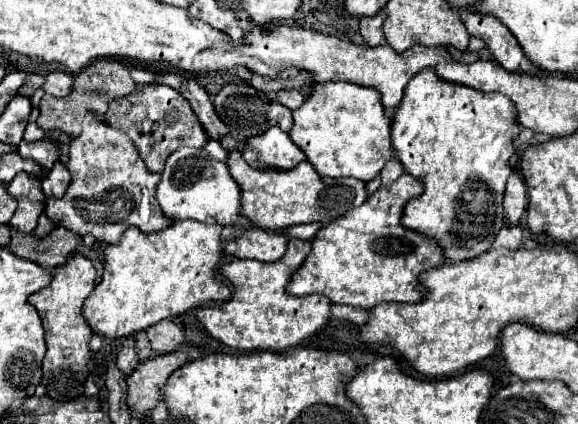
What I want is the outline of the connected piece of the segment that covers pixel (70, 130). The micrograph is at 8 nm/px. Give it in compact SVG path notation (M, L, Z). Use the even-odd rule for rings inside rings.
M98 59L96 63L90 63L80 75L74 77L74 87L70 91L70 95L66 97L52 97L52 95L44 95L40 101L40 117L38 117L38 127L44 129L46 133L52 131L62 131L68 137L76 139L80 129L82 129L82 119L88 111L96 111L96 113L104 113L110 105L110 101L114 101L116 97L126 97L136 89L136 83L130 77L130 71L116 63L112 67L112 63L104 63L104 59Z

